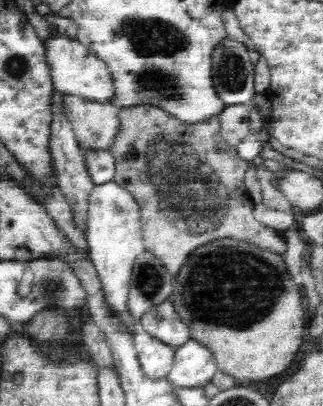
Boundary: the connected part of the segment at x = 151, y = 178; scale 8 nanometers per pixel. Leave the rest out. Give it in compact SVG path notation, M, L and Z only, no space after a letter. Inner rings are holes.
M147 105L119 110L118 129L109 146L110 155L116 161L114 181L127 190L139 206L145 250L160 259L173 278L180 274L192 252L216 238L238 239L283 258L287 249L284 232L268 228L254 217L255 204L244 185L249 162L238 155L237 147L225 143L220 130L218 119L188 126Z

